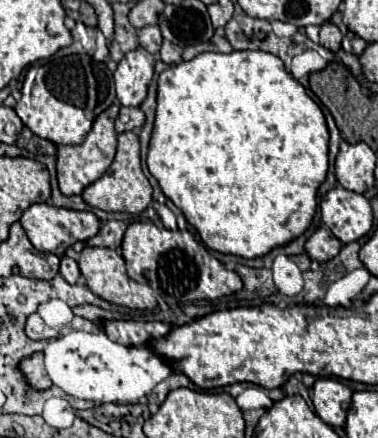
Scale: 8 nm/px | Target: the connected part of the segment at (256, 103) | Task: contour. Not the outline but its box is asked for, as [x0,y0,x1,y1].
[147,50,329,258]

